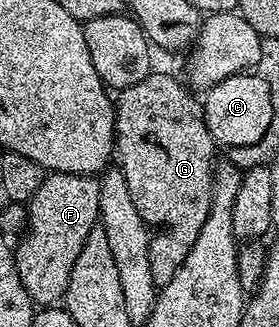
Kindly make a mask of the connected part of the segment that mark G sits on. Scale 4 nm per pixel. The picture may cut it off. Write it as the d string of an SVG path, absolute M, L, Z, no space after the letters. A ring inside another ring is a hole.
M153 71L141 79L141 83L133 83L133 87L122 90L118 94L119 101L117 97L114 102L117 161L129 183L133 203L137 211L141 211L141 219L153 230L149 271L153 271L153 279L159 287L167 285L169 279L177 275L177 269L185 263L189 251L193 251L211 210L211 195L215 188L215 140L203 122L203 107L196 94L180 78L179 81L167 73Z

